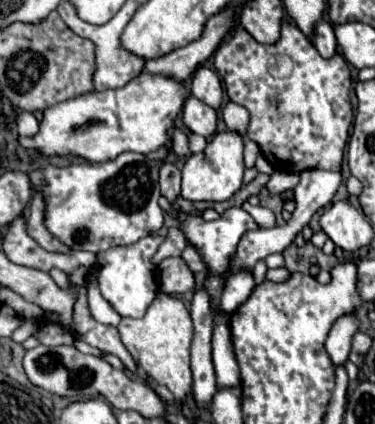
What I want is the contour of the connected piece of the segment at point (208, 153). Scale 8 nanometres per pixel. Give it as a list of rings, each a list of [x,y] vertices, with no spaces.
[[[238,131],[216,133],[202,153],[190,155],[182,167],[182,197],[190,201],[226,201],[242,187],[244,137]]]

